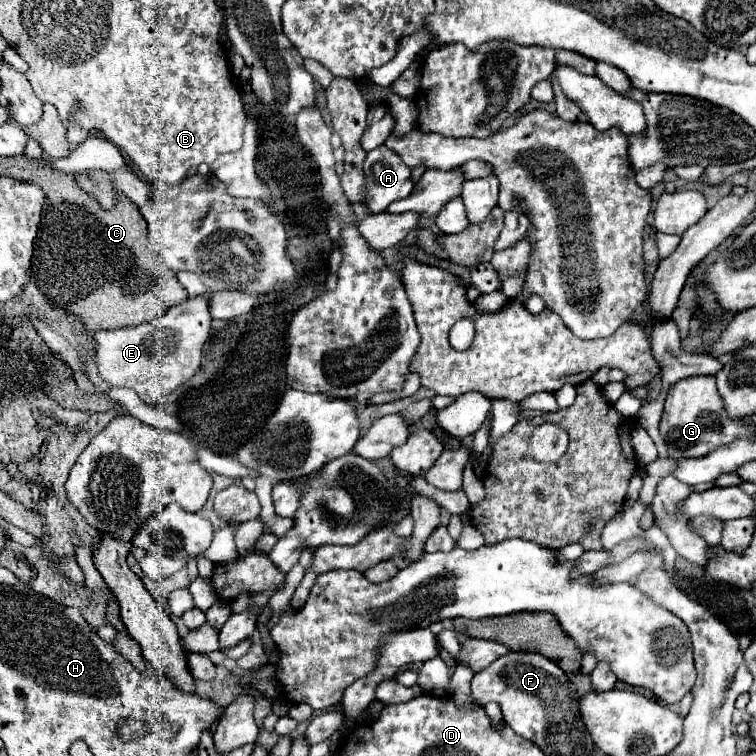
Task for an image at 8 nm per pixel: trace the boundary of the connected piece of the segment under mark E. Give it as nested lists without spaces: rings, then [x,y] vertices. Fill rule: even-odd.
[[[208,294],[188,298],[170,308],[164,316],[132,328],[100,330],[96,334],[96,364],[104,382],[110,386],[126,386],[134,390],[146,404],[156,406],[162,396],[188,382],[200,368],[202,346],[210,336],[212,316],[208,310]]]

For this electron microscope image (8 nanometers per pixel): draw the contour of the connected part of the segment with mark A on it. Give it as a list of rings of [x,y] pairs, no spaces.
[[[378,146],[368,152],[364,162],[364,182],[368,184],[366,210],[380,214],[394,200],[410,196],[414,182],[410,168],[386,146]]]

